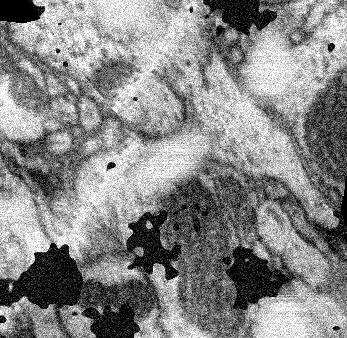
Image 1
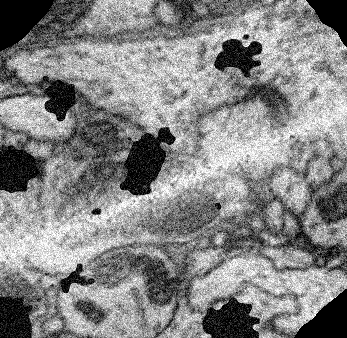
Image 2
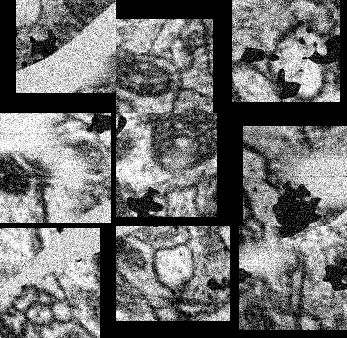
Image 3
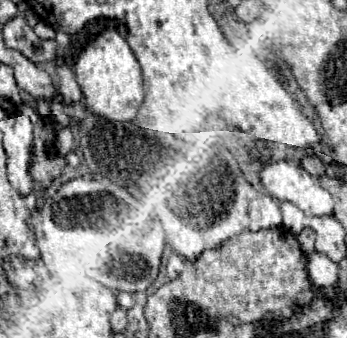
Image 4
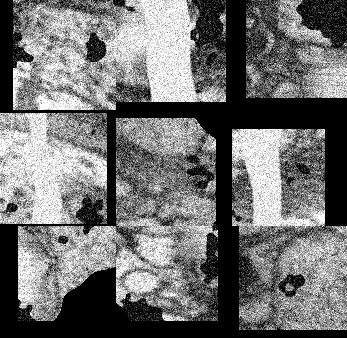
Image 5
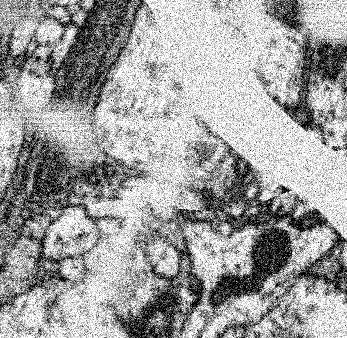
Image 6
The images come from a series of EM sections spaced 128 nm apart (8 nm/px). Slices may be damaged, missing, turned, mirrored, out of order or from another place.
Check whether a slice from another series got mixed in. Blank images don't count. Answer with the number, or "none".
3

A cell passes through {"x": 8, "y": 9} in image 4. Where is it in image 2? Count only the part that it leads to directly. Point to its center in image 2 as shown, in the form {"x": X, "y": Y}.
{"x": 317, "y": 173}

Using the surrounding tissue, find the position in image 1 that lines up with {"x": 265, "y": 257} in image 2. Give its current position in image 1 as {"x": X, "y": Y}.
{"x": 20, "y": 170}

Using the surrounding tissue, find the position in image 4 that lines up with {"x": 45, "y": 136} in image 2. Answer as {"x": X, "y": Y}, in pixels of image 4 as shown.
{"x": 290, "y": 201}

